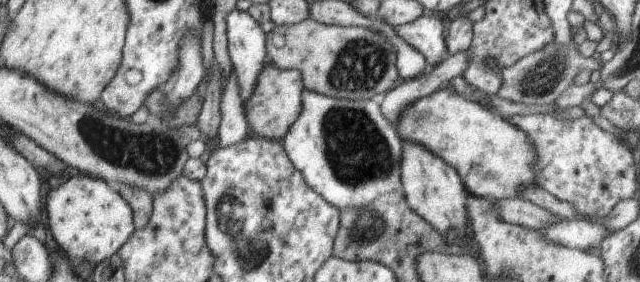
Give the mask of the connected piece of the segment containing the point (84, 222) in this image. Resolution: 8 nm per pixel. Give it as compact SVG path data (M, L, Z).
M81 173L68 179L58 188L52 189L46 198L46 217L48 218L47 230L62 249L72 260L86 260L96 262L97 265L104 260L112 259L135 235L135 212L131 205L121 196L120 191L106 180L100 180L90 175Z

